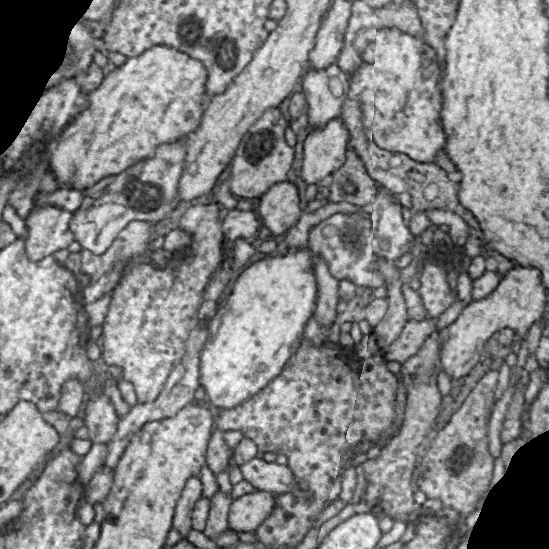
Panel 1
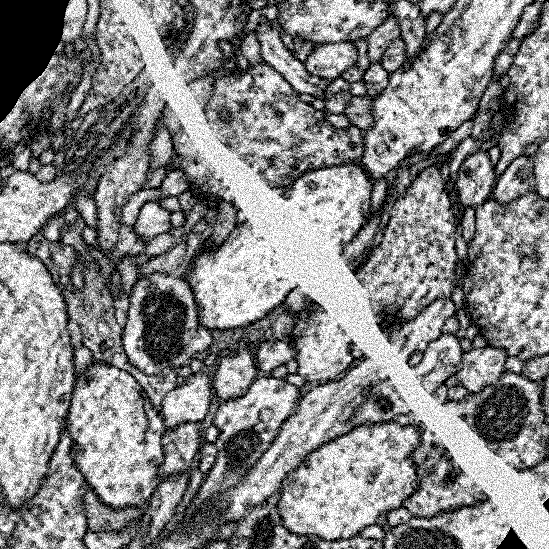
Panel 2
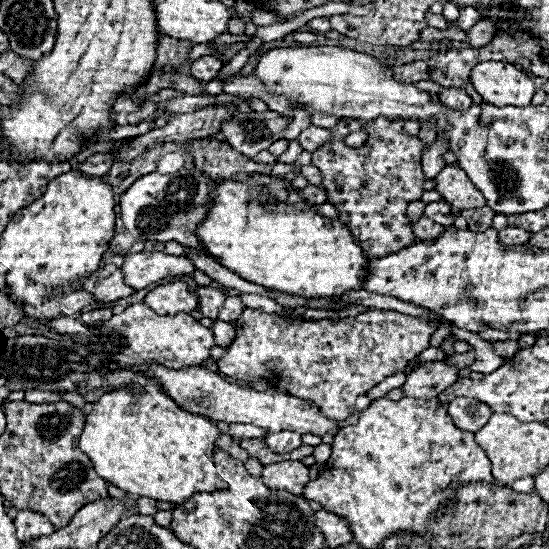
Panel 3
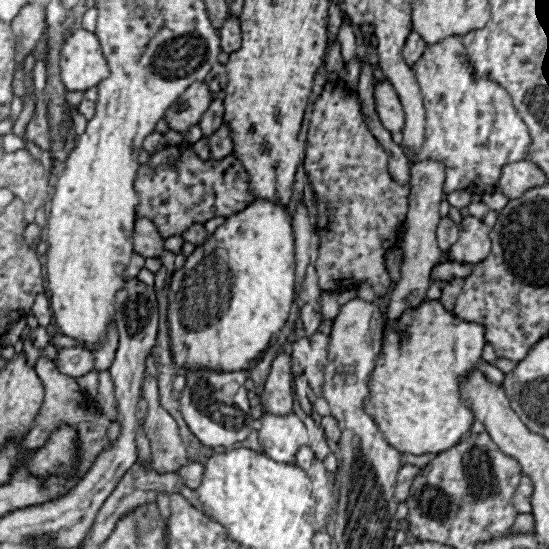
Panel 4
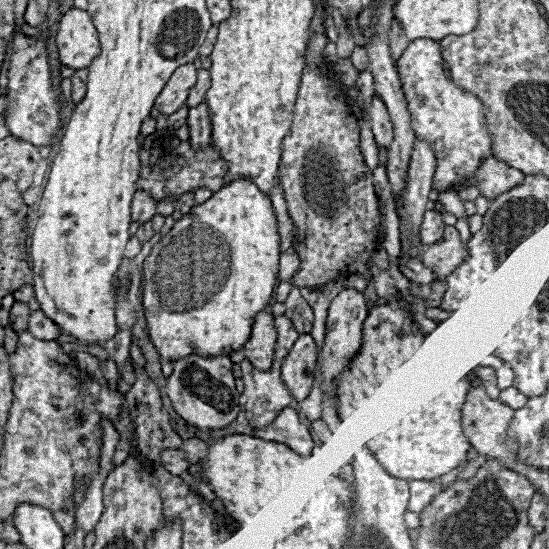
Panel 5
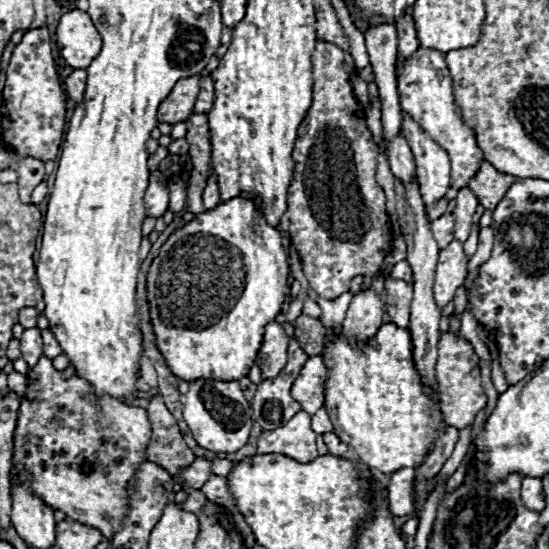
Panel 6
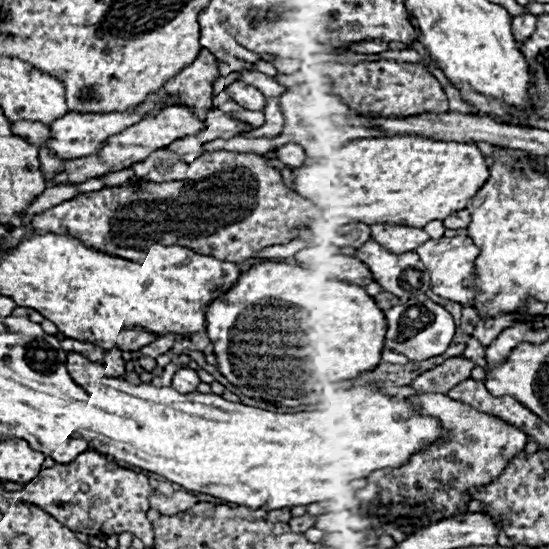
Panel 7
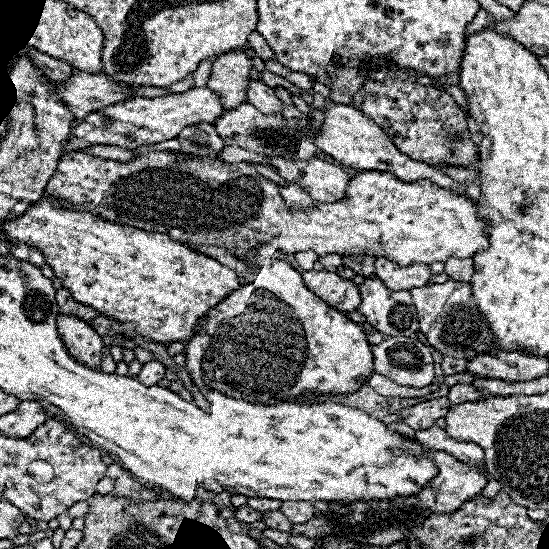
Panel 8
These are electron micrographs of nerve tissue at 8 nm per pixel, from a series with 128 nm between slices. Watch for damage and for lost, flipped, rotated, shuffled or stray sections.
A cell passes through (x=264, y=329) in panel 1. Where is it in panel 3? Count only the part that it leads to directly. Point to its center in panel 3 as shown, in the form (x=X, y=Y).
(x=260, y=228)

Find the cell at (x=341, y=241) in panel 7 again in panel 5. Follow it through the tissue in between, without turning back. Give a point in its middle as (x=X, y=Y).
(x=297, y=310)

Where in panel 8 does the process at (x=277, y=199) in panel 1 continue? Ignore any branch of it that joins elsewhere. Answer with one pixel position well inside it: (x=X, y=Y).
(x=396, y=278)

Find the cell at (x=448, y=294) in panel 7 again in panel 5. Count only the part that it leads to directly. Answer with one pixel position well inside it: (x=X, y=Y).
(x=289, y=429)

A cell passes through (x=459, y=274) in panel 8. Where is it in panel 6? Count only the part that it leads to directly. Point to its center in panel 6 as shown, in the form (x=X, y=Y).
(x=338, y=447)

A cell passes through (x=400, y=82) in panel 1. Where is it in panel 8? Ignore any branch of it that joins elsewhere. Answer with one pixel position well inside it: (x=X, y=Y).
(x=532, y=292)

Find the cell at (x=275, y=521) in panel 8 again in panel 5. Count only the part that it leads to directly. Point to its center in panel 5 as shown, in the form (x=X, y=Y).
(x=19, y=313)

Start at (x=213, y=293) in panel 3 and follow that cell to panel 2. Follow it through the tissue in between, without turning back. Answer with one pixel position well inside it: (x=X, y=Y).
(x=271, y=355)

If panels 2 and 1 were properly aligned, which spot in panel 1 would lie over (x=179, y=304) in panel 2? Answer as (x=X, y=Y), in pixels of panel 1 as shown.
(x=347, y=260)

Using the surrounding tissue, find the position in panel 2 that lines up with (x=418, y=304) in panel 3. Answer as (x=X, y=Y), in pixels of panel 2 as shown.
(x=406, y=157)

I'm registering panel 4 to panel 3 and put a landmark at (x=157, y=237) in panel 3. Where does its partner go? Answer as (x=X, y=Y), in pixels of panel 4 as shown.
(x=250, y=402)

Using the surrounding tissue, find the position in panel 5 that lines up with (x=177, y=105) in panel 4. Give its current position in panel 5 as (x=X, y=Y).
(x=169, y=81)

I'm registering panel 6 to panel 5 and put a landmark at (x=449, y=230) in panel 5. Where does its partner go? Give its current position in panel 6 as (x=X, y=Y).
(x=461, y=242)

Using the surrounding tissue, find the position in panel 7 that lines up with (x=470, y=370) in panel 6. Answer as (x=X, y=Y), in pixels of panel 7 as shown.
(x=396, y=74)

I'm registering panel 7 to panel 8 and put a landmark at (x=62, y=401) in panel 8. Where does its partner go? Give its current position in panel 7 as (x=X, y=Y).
(x=100, y=428)

